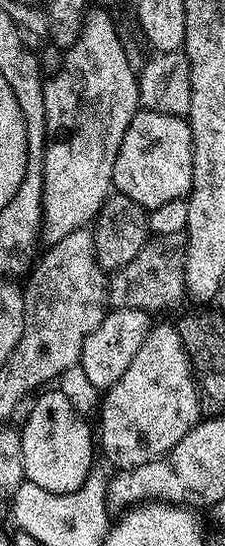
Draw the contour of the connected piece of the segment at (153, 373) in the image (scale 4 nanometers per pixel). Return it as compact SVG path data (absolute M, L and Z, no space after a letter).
M154 324L150 328L131 367L123 371L123 379L104 390L100 413L99 449L117 469L139 467L163 457L202 420L201 395L176 327Z

